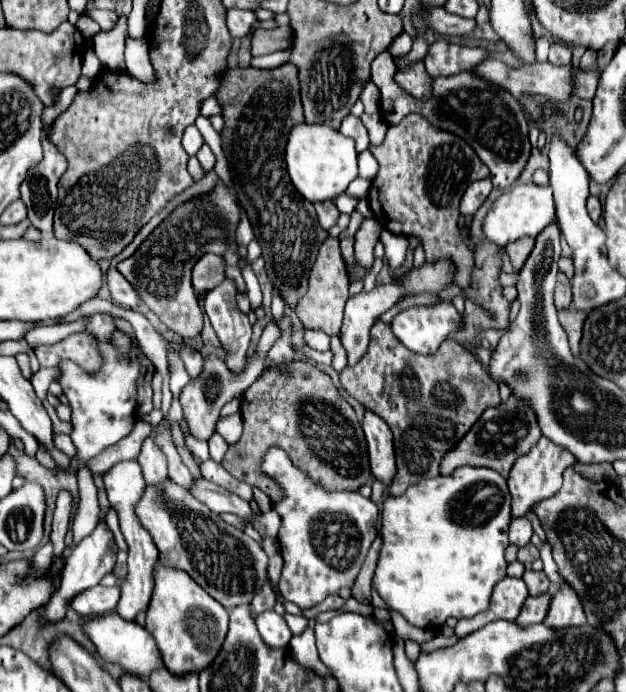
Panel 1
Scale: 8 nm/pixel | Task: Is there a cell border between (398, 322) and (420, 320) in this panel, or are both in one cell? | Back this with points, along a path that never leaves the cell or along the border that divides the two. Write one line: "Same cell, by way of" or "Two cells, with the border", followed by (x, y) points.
Same cell, by way of (412, 313)

